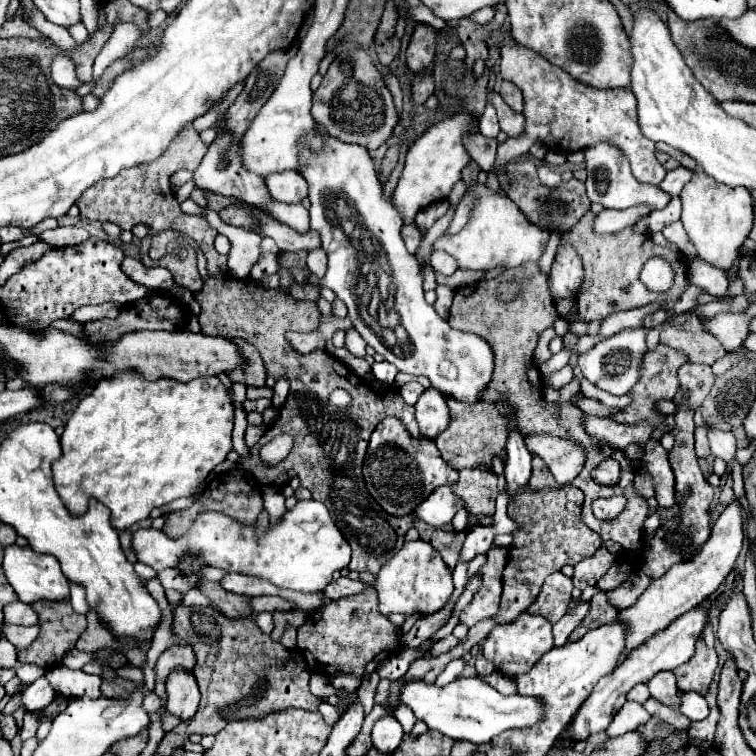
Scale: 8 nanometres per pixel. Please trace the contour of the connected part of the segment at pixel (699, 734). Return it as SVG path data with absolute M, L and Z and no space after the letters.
M718 707L710 709L710 715L704 721L692 723L688 735L690 735L690 743L696 745L700 751L706 751L712 747L714 743L714 731L716 731L716 723L718 723Z

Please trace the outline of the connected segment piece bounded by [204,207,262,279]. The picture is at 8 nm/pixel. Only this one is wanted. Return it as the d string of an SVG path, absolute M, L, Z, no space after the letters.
M204 209L206 221L222 235L226 235L232 243L232 249L228 253L228 273L236 279L246 279L252 265L260 259L260 241L262 237L250 229L244 227L230 227L220 221L218 213L212 209Z

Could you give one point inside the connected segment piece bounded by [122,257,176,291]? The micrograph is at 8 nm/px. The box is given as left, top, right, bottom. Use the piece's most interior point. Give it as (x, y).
(156, 279)

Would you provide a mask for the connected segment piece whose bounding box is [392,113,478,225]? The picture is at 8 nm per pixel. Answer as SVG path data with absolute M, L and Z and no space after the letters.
M458 113L434 123L408 149L404 171L400 173L398 185L392 193L392 205L398 209L406 225L414 221L418 211L446 199L452 185L460 179L460 171L470 161L470 155L464 151L464 145L462 145L462 137L468 131L478 131L478 119L474 119L468 113Z

